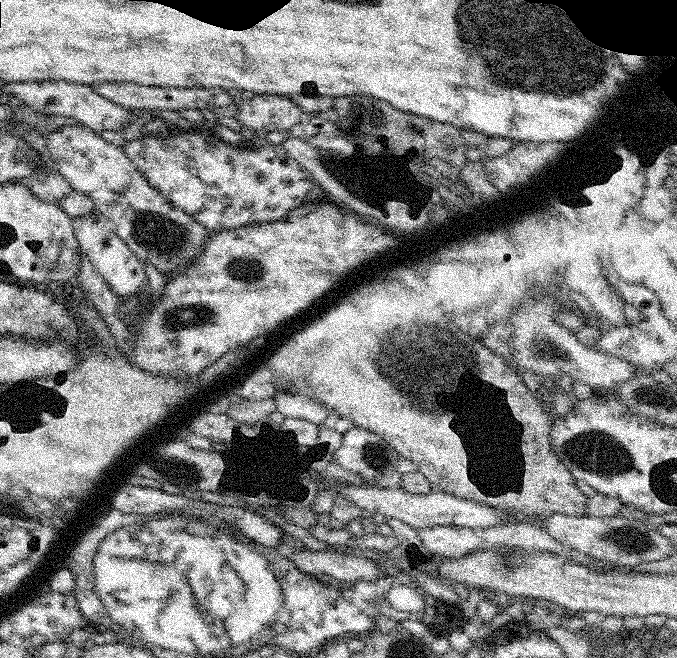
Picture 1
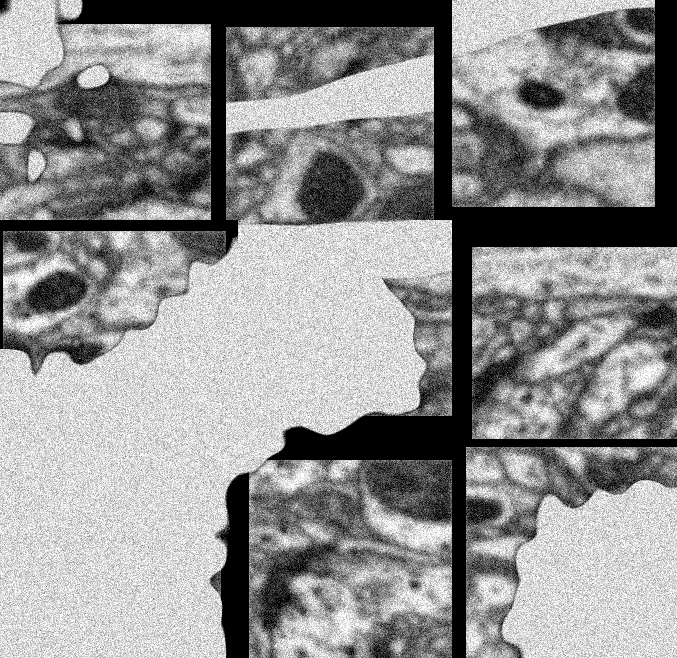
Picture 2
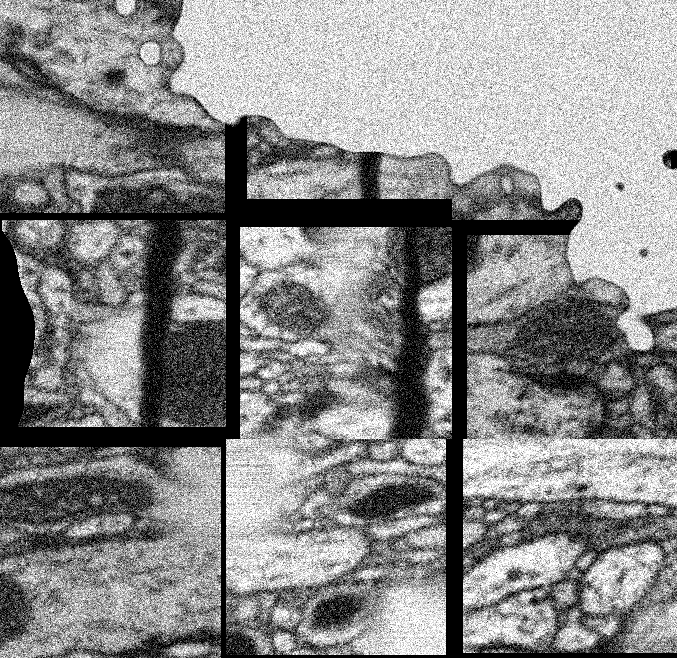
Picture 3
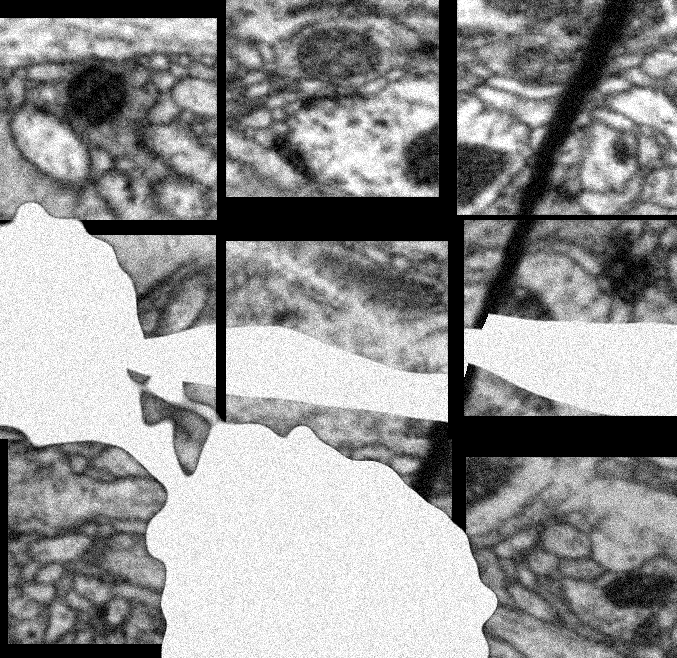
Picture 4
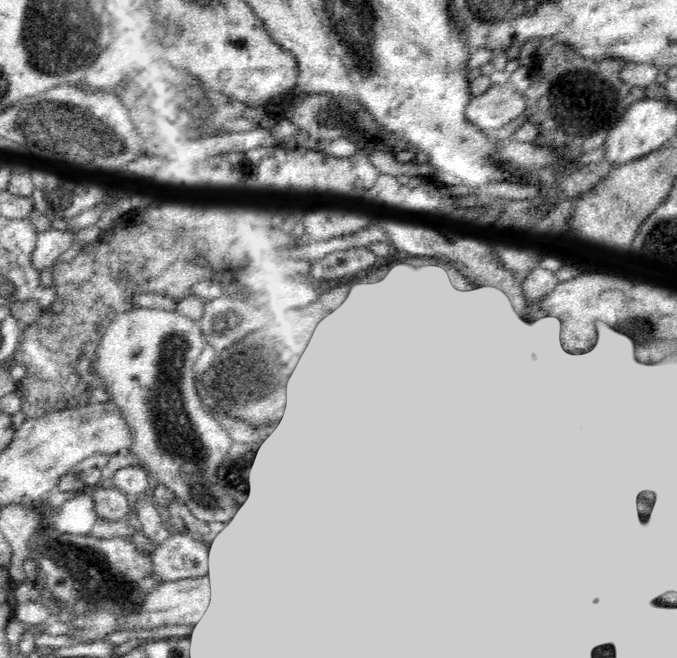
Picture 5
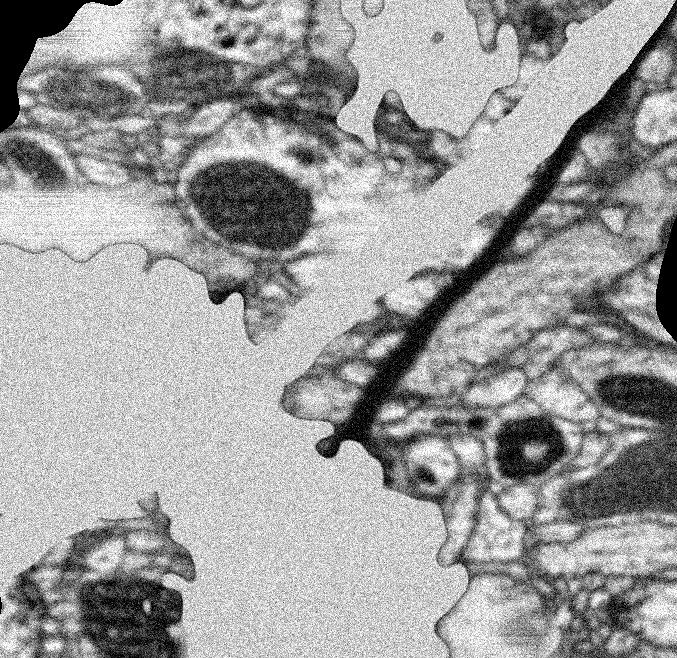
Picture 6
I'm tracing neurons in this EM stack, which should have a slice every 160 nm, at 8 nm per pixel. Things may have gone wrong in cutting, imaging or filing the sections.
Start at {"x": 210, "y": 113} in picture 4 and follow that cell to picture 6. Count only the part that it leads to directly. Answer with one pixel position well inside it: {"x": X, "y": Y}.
{"x": 523, "y": 76}

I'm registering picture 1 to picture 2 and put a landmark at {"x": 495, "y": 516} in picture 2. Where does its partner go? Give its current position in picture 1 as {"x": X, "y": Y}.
{"x": 163, "y": 474}

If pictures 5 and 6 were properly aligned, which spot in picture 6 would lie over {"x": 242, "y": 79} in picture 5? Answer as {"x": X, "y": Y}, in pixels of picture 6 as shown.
{"x": 234, "y": 44}

